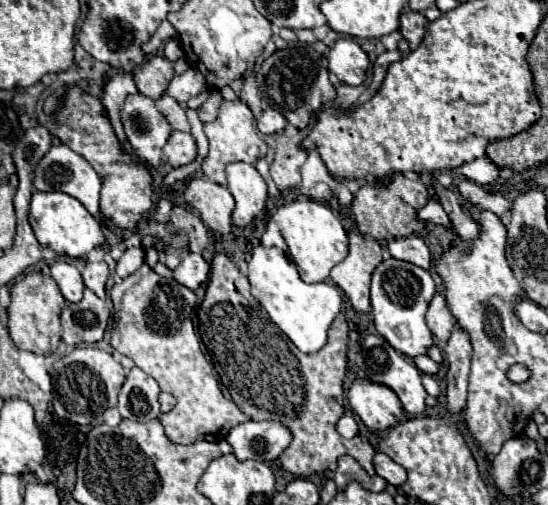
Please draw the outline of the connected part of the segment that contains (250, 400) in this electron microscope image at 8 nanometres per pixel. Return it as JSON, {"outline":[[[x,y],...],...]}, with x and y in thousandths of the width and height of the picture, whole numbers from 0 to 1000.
{"outline":[[[396,501],[389,509],[389,521],[385,521],[381,568],[378,568],[378,580],[363,604],[359,624],[363,624],[367,675],[374,679],[378,695],[385,699],[385,715],[403,747],[403,758],[414,766],[425,794],[465,834],[502,830],[502,834],[520,838],[531,850],[535,873],[509,905],[513,925],[520,933],[546,941],[546,945],[564,945],[571,937],[589,937],[597,929],[611,933],[615,905],[633,897],[633,901],[648,905],[677,945],[684,941],[684,929],[677,917],[684,885],[670,873],[670,865],[651,861],[644,869],[626,869],[611,850],[615,834],[626,822],[626,750],[631,747],[633,681],[637,675],[637,650],[630,640],[626,616],[604,640],[593,687],[571,703],[549,699],[531,679],[531,671],[491,632],[487,616],[473,604],[473,596],[458,584],[454,556],[432,533],[432,525],[411,501]]]}

